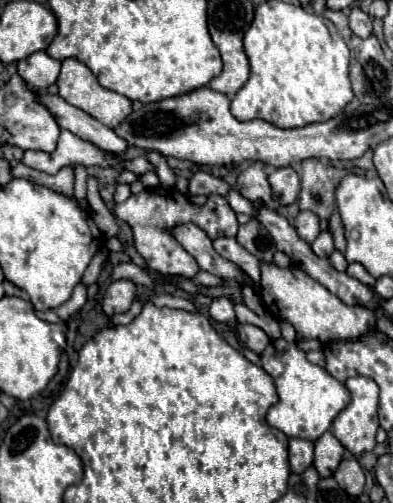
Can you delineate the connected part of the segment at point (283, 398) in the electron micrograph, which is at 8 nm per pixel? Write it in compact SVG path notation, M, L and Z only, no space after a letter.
M284 338L272 340L260 354L260 366L268 372L276 384L278 402L268 410L268 424L282 430L288 438L304 438L314 442L326 430L330 430L336 414L350 402L350 392L342 382L332 378L322 366L310 364L306 354Z

